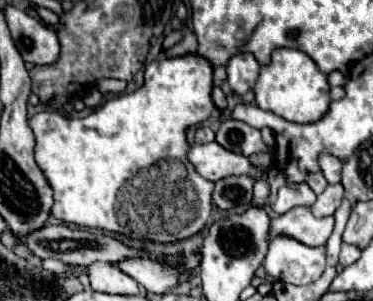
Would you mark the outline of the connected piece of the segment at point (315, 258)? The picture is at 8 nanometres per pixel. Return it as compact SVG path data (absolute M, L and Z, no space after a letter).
M276 237L270 241L264 269L270 277L292 285L310 285L320 279L326 265L324 247L304 247L294 239Z

